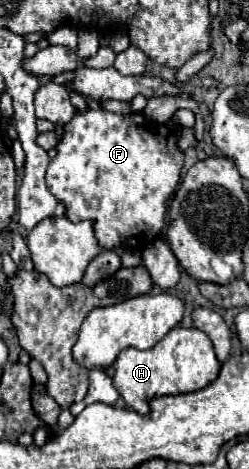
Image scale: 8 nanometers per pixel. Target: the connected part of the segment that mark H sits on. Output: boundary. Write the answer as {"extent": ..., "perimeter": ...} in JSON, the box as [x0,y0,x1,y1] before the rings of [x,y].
{"extent":[113,327,221,415],"perimeter":[[[173,327],[155,347],[147,351],[125,349],[115,361],[113,385],[125,403],[139,415],[149,413],[149,401],[159,395],[191,393],[207,387],[217,379],[221,363],[215,357],[211,339],[197,327]]]}

